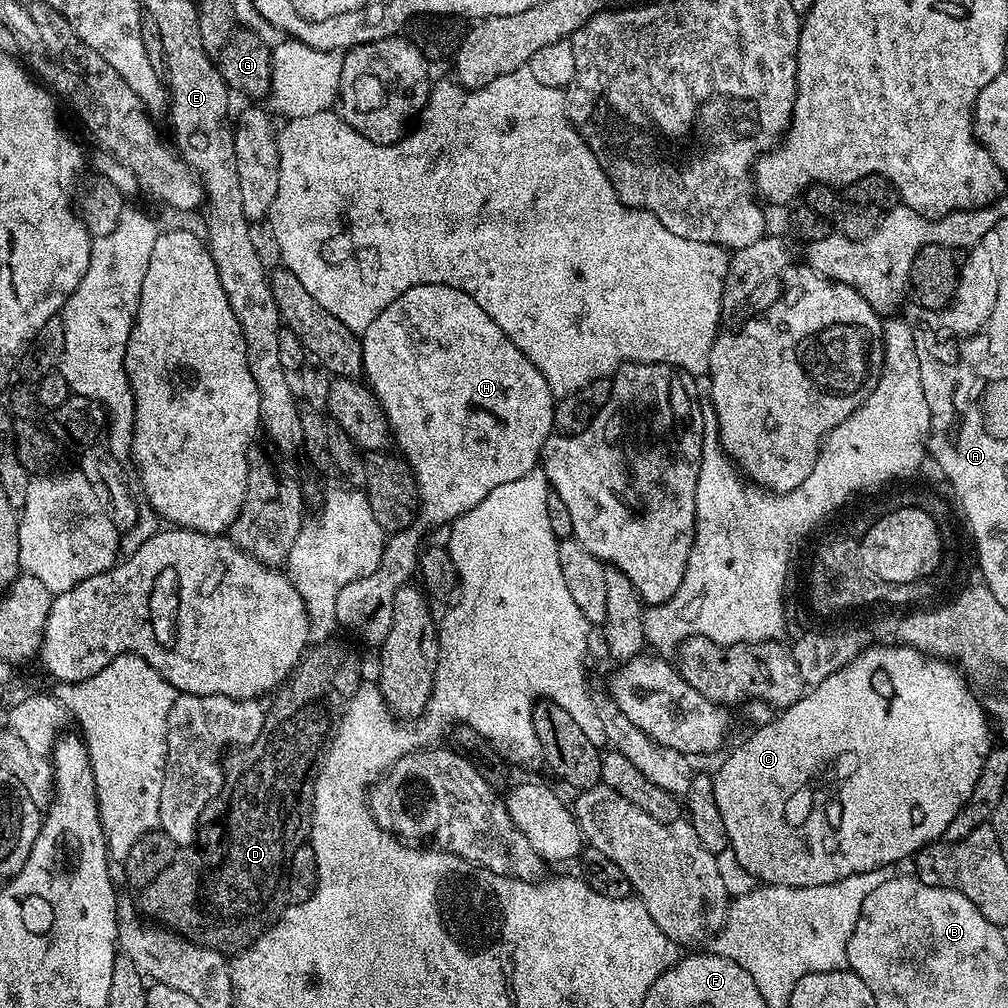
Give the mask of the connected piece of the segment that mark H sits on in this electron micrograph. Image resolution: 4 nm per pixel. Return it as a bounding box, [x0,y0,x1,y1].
[334,284,556,646]

